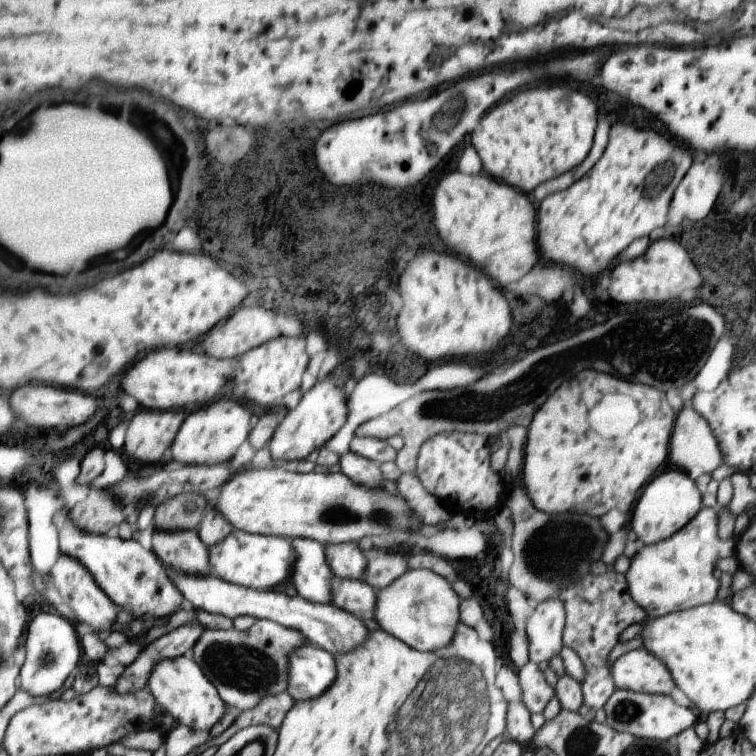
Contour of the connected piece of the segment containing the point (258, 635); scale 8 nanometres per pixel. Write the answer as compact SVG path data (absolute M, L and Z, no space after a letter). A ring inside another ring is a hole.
M257 619L257 622L245 631L237 630L234 626L229 629L205 629L203 636L193 646L193 658L227 704L241 711L249 711L253 710L265 695L286 691L289 652L307 642L304 635L300 635L293 628L279 626L267 619Z

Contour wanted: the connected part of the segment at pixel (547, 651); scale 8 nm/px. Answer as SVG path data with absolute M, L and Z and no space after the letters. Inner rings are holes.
M557 596L537 603L533 614L525 620L528 660L544 666L561 652L561 630L564 624L562 602Z

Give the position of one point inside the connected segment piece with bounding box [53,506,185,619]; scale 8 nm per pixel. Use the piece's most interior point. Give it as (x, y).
(136, 579)

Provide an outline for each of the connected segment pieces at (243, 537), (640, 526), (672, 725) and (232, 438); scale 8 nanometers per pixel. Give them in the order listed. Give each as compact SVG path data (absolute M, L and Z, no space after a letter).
M234 528L223 542L209 546L209 568L213 575L258 591L269 590L281 584L289 576L293 560L295 560L295 552L289 538L253 534L239 528Z
M667 468L667 472L661 472L657 482L649 482L649 486L645 486L645 494L641 494L637 506L633 506L633 512L629 512L630 536L642 545L664 541L677 533L677 530L683 529L700 512L699 508L701 494L695 484L685 474L677 472L677 468Z
M616 688L602 708L605 712L604 722L609 728L631 734L635 738L664 741L693 727L695 722L695 716L687 708L677 706L669 696L663 694L636 693Z
M223 397L221 402L213 402L213 406L205 406L205 410L197 410L185 420L171 448L173 459L185 464L207 466L229 462L235 452L239 452L239 448L250 440L254 429L251 429L251 420L250 410L239 400Z

